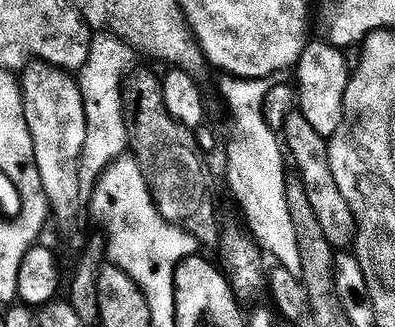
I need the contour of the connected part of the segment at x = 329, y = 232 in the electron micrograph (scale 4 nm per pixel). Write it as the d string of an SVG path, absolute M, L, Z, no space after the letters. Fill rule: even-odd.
M293 108L286 114L286 119L282 122L281 137L284 139L284 150L289 161L294 161L294 166L298 169L297 177L303 184L308 196L308 201L316 218L320 222L324 236L327 237L328 244L335 252L341 250L349 251L353 247L354 239L357 236L357 222L353 212L340 194L340 190L333 180L332 168L330 167L330 148L327 139L320 136L310 124L301 109Z

